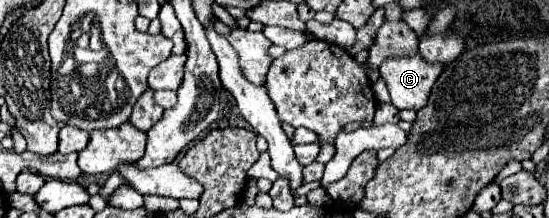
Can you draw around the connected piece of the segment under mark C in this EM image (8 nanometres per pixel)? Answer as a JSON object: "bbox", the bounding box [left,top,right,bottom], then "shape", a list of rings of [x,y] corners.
{"bbox":[379,54,441,110],"shape":[[[415,54],[405,58],[389,58],[385,64],[381,64],[379,74],[387,84],[391,104],[397,110],[421,110],[427,104],[431,86],[441,70],[441,64],[425,64],[425,60]]]}

